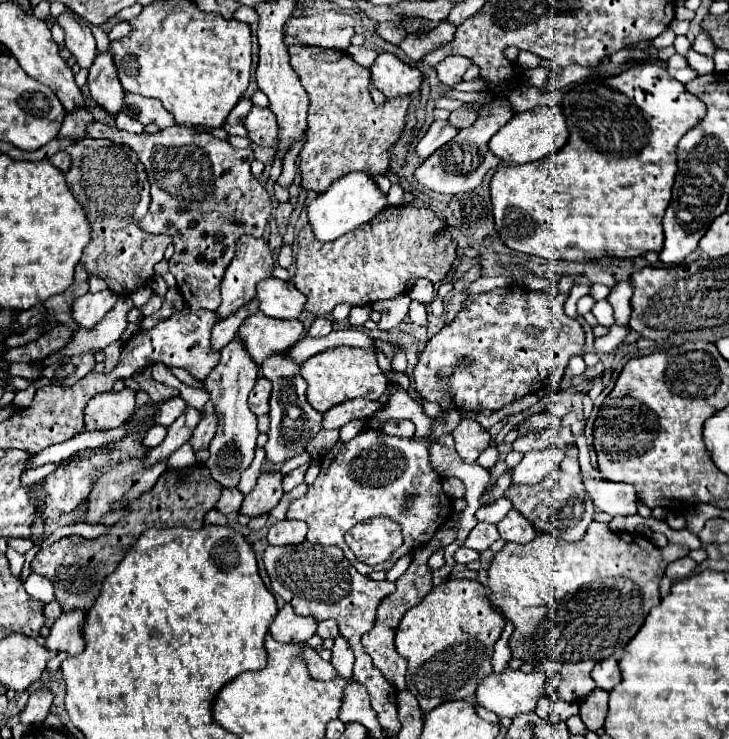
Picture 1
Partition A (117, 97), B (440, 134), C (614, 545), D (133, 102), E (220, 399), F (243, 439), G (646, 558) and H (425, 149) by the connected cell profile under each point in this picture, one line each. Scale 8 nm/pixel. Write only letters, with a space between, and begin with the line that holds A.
A
B H
C G
D
E F

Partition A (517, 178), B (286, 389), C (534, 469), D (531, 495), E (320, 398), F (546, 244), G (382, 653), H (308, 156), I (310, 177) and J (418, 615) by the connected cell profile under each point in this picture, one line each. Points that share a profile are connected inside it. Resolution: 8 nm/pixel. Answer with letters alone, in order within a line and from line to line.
A F
B
C
D
E
G
H I
J

